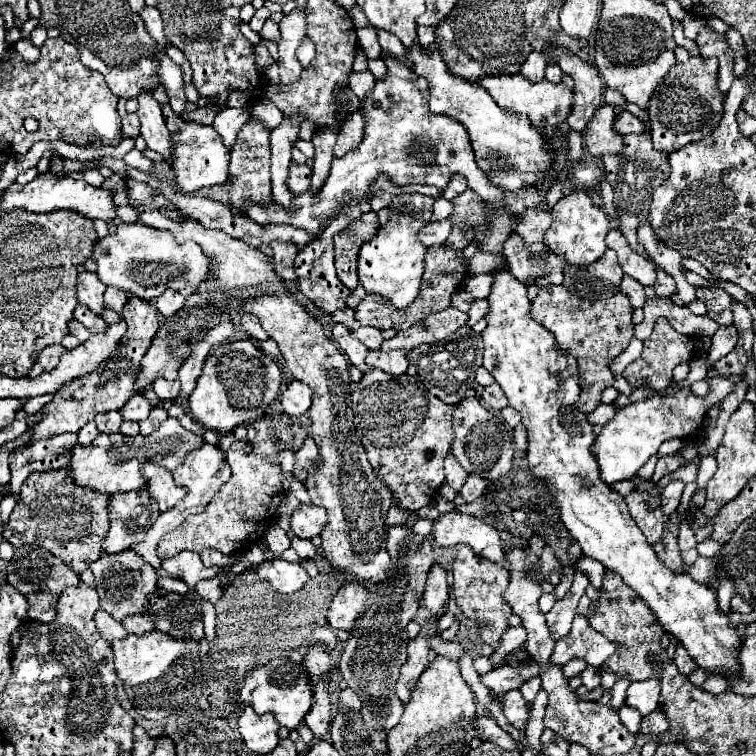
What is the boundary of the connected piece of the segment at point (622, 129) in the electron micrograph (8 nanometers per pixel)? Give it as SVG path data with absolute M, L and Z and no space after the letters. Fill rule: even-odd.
M623 111L617 121L615 121L615 129L621 133L621 135L627 135L627 133L645 133L645 125L639 117L631 115L629 111Z

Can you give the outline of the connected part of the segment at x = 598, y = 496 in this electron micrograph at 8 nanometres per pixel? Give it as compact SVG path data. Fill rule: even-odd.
M509 269L493 273L493 279L493 289L487 297L491 311L485 317L489 325L481 333L485 343L483 367L501 385L509 405L523 415L521 423L529 435L527 461L531 475L545 483L551 501L557 505L559 519L571 537L579 541L583 555L589 555L621 575L647 603L663 629L689 651L699 669L705 669L709 675L739 675L737 657L741 635L731 625L729 617L719 611L715 591L693 581L689 575L671 573L657 559L653 547L629 515L623 495L615 493L599 479L597 461L591 453L595 433L587 415L577 411L581 381L575 357L561 351L553 333L531 319L527 287L517 281Z

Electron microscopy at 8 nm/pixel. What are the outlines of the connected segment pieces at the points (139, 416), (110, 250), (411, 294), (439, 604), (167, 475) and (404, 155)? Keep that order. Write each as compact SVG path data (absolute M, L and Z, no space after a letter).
M137 395L137 397L131 397L127 403L125 403L125 409L121 409L121 417L123 421L143 421L151 411L151 403L147 401L145 395Z
M121 223L115 235L107 235L103 241L95 243L93 255L97 261L97 275L105 285L125 289L147 301L159 297L165 289L195 291L211 277L209 259L205 259L205 253L197 243L187 241L179 245L169 231L161 231L141 223Z
M403 193L393 197L389 203L389 221L367 241L359 251L359 281L367 293L377 293L387 297L397 309L407 307L419 293L421 275L425 269L425 251L427 247L419 241L417 233L421 227L431 223L433 213L431 197L419 193Z
M433 565L433 569L429 569L429 577L427 577L427 585L425 585L425 593L423 593L423 605L429 613L437 613L439 609L443 609L451 599L449 593L449 585L447 585L447 571L443 569L443 565Z
M151 461L143 463L141 475L147 479L149 497L159 503L161 511L171 509L177 501L181 501L187 495L183 487L175 485L171 471L167 471L165 467L161 467L157 463L151 463Z
M395 57L383 59L387 65L387 77L375 79L375 87L371 93L365 95L361 103L361 113L365 119L365 135L361 143L345 153L343 157L335 157L329 177L317 193L311 189L303 195L295 195L295 213L285 213L277 201L269 205L259 205L253 201L243 203L243 213L257 225L271 225L271 223L287 223L299 229L305 229L311 237L317 237L325 225L345 207L345 193L351 193L351 199L355 203L371 201L373 193L369 189L371 183L383 173L389 175L395 185L409 185L409 183L421 183L421 185L435 185L437 189L445 189L453 173L463 173L467 177L469 187L483 197L487 205L491 205L495 211L489 211L491 229L479 233L475 231L475 239L481 243L481 251L489 253L501 253L503 243L513 233L515 221L503 211L501 203L507 203L515 213L525 211L527 207L539 207L541 205L541 193L535 187L521 189L521 191L505 191L489 183L487 175L475 165L475 155L471 149L471 141L467 135L467 129L459 125L453 117L435 115L429 111L427 105L427 85L425 79L417 77L405 63L397 61Z

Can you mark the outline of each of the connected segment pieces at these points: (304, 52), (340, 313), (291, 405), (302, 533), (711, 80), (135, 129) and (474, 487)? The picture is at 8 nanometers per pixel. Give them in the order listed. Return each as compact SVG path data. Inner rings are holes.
M303 39L303 43L301 43L299 49L297 49L297 59L299 59L299 63L301 63L303 67L307 67L307 65L313 61L313 57L315 57L315 45L313 45L309 39Z
M345 307L345 309L337 309L337 313L331 313L331 319L335 323L343 323L345 327L353 329L355 327L355 311L351 307Z
M291 381L281 395L281 403L287 415L301 417L311 407L311 389L301 381Z
M301 505L291 517L291 529L299 539L313 539L315 535L321 535L321 529L325 529L327 513L325 509L317 505Z
M697 55L687 63L677 63L657 91L653 91L653 101L647 109L653 125L653 147L669 153L687 143L701 141L719 125L723 117L723 101L725 95L717 89L717 59L703 59Z
M129 113L123 117L123 133L131 139L139 135L139 117L135 113Z
M469 475L469 477L467 477L467 483L465 483L463 489L459 491L459 495L463 497L463 501L471 503L471 501L483 497L485 491L487 491L487 481L481 479L481 477L477 477L477 475Z

